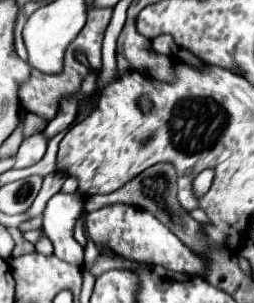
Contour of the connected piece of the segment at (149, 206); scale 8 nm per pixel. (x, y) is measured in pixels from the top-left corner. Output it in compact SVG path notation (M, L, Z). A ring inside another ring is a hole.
M156 163L154 167L148 167L148 171L142 171L138 177L134 177L132 181L128 181L124 187L120 187L114 193L108 195L94 195L86 199L86 211L96 211L100 207L112 205L112 203L126 203L126 205L136 205L140 209L150 211L152 215L156 215L166 227L170 227L170 231L180 237L186 245L190 245L194 251L198 249L202 253L202 249L206 249L206 241L202 239L200 233L200 223L194 221L188 211L184 211L176 199L176 169L170 163Z

